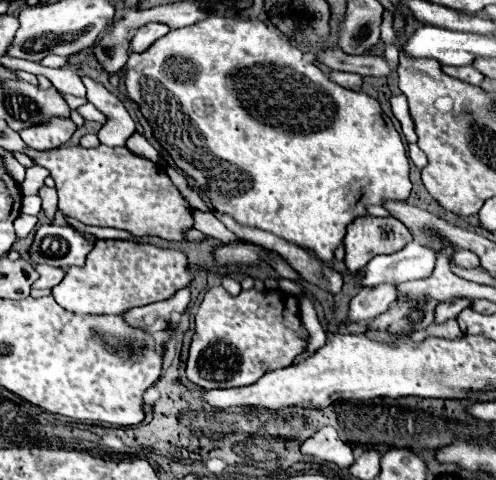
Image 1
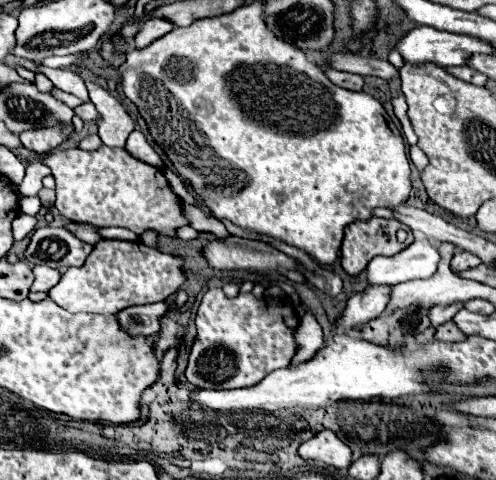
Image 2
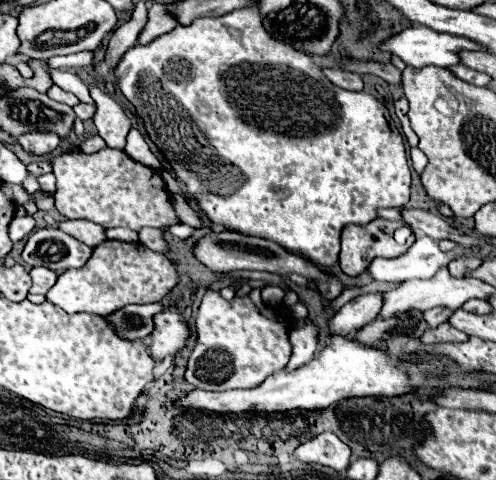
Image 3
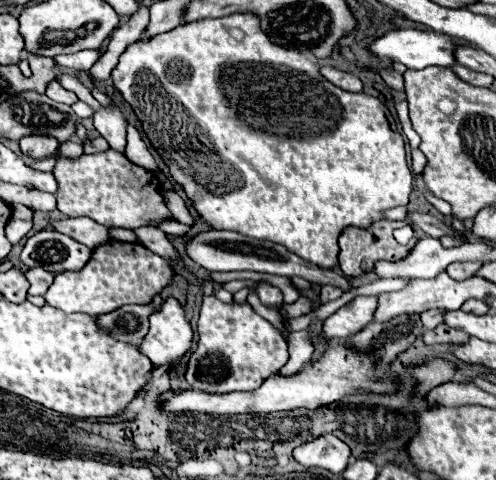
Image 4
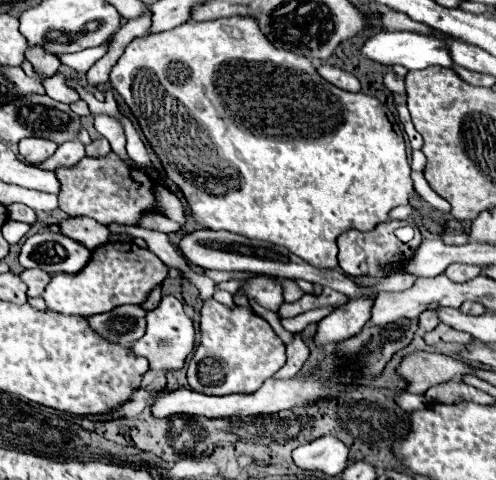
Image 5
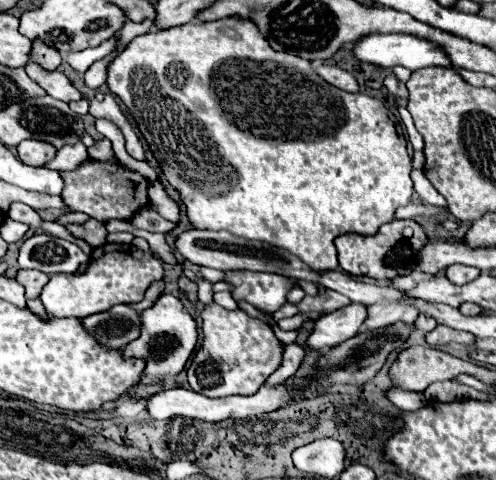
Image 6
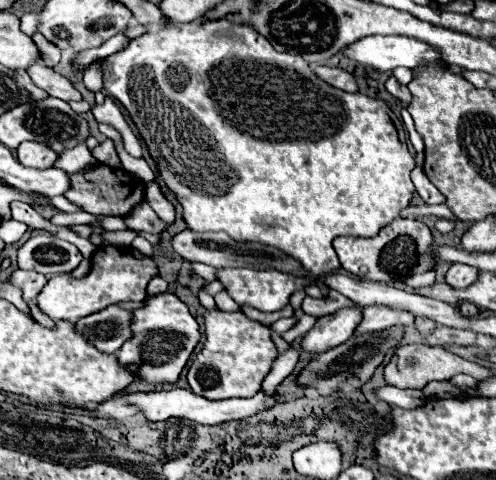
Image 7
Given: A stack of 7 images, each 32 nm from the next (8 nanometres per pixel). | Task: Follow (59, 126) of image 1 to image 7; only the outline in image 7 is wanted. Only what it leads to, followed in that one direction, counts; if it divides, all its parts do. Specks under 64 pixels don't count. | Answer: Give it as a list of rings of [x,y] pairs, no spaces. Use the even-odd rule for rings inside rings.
[[[22,142],[16,152],[18,152],[18,160],[30,168],[48,168],[58,158],[50,146],[40,142]]]

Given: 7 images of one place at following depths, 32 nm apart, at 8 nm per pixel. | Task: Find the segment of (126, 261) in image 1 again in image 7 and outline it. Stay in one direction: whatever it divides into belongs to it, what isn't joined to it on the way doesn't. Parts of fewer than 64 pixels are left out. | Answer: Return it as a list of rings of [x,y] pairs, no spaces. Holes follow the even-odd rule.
[[[98,246],[90,264],[90,272],[82,278],[74,278],[70,274],[52,276],[36,298],[42,312],[46,312],[52,320],[78,320],[118,302],[140,302],[144,300],[148,282],[158,276],[156,262],[132,246]]]

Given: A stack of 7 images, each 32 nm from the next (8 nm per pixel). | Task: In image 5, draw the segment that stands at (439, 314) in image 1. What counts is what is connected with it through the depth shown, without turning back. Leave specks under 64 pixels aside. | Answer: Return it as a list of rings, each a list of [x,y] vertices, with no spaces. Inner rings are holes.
[[[426,310],[420,314],[420,328],[422,330],[434,330],[438,326],[438,322],[440,322],[440,318],[436,316],[434,310]]]

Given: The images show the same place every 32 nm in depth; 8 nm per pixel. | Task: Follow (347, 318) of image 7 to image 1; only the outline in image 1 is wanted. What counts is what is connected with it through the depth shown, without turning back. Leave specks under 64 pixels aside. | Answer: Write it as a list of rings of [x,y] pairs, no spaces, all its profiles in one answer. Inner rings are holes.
[[[378,284],[372,288],[362,288],[356,298],[350,302],[348,320],[374,320],[390,308],[398,296],[396,284]]]

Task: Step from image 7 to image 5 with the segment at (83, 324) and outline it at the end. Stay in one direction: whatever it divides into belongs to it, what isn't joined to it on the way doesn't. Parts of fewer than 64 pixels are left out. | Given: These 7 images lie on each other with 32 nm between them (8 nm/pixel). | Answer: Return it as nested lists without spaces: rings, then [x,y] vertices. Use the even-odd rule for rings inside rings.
[[[120,306],[108,314],[98,314],[90,318],[92,328],[106,336],[106,340],[118,344],[134,344],[144,336],[146,330],[146,308],[142,306]]]

